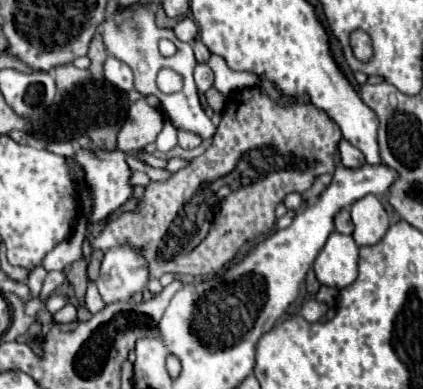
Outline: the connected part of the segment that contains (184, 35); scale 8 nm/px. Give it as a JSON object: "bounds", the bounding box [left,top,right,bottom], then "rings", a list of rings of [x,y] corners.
{"bounds":[174,18,198,42],"rings":[[[182,18],[174,26],[174,34],[182,42],[194,42],[194,38],[198,36],[198,26],[196,22],[190,22],[190,18]]]}

